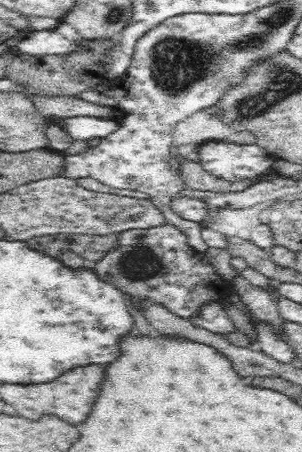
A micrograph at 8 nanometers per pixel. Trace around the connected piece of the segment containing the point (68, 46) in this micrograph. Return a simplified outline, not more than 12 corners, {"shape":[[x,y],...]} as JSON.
{"shape":[[53,31],[32,32],[18,51],[63,54],[72,51],[74,40]]}

